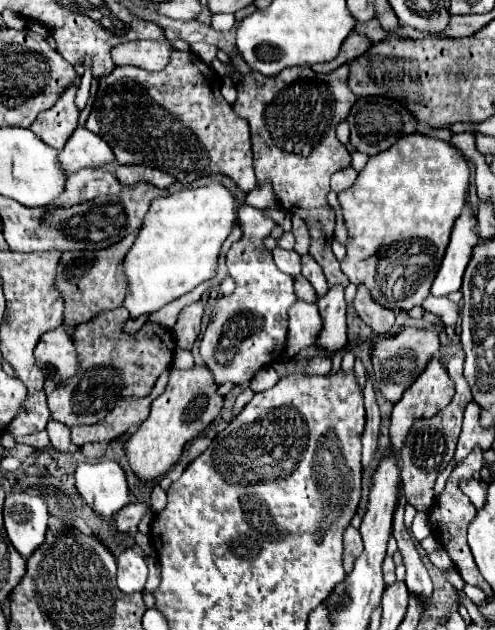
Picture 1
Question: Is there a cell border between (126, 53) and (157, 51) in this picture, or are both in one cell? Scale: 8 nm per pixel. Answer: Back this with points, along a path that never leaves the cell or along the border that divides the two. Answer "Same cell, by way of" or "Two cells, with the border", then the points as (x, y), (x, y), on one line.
Same cell, by way of (154, 54)

